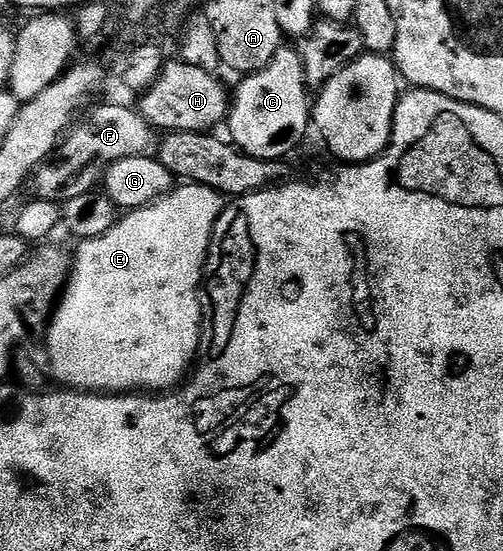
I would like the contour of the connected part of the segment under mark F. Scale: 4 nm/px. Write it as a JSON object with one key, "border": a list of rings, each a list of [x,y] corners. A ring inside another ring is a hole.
{"border":[[[101,105],[98,109],[92,109],[84,114],[86,117],[82,125],[74,124],[68,130],[67,136],[60,142],[55,160],[36,170],[31,181],[31,189],[33,185],[34,191],[37,192],[34,193],[36,200],[61,205],[79,195],[94,192],[109,166],[119,163],[119,159],[144,157],[154,148],[155,130],[136,108]]]}

